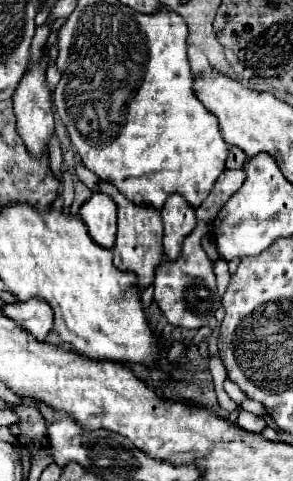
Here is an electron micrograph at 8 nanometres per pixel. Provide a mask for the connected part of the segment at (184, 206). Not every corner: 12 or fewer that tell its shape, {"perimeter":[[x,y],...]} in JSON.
{"perimeter":[[182,195],[166,199],[164,253],[178,259],[184,237],[196,227],[196,211]]}

